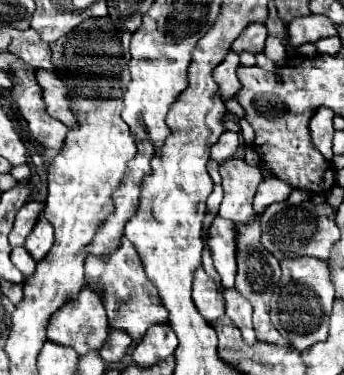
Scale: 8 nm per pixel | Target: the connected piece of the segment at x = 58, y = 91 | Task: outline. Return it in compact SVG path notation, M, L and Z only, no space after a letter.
M38 70L36 72L40 86L44 88L44 102L48 104L48 114L62 120L68 128L76 128L78 120L72 114L72 104L68 100L68 86L64 80L50 70Z

